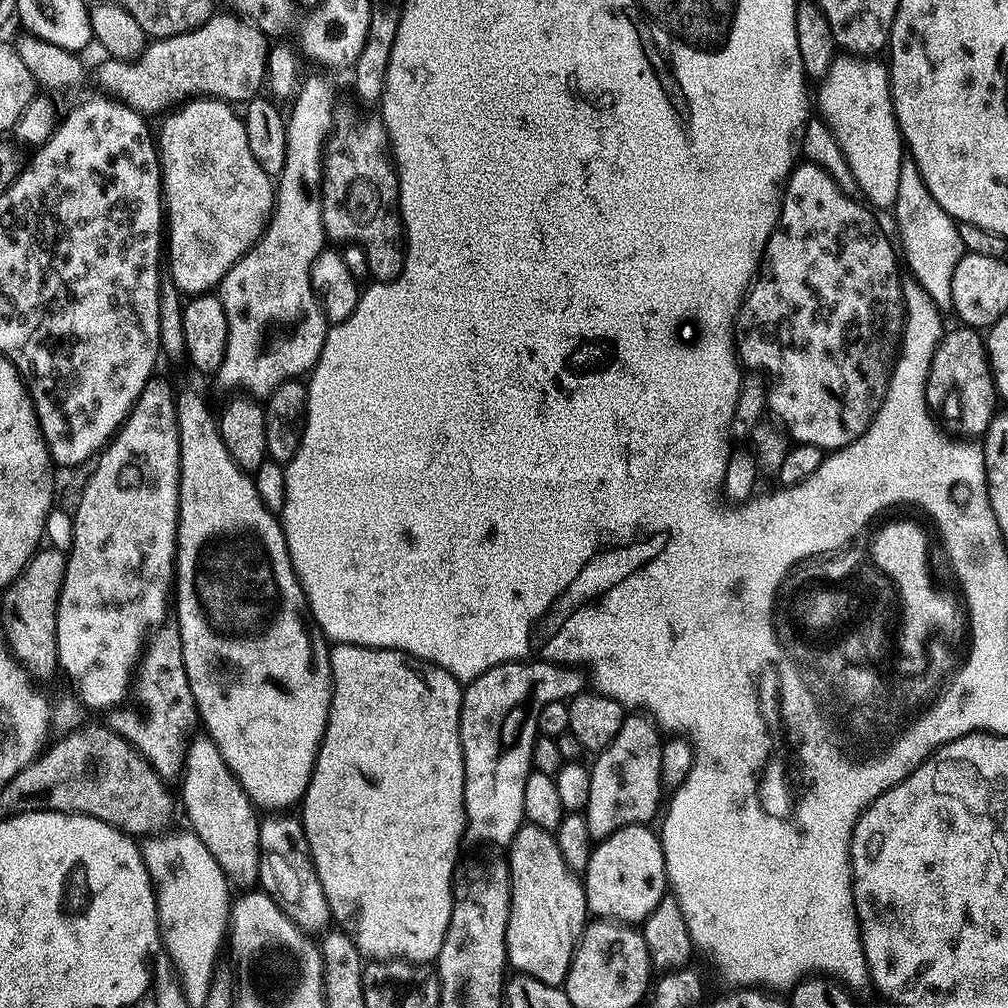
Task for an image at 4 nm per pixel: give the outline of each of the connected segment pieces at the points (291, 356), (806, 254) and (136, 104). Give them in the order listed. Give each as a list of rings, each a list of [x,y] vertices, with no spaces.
[[[312,76],[303,84],[304,81],[291,101],[292,113],[289,111],[286,116],[286,162],[274,184],[274,207],[268,225],[252,249],[224,275],[218,285],[218,295],[228,323],[226,354],[218,379],[224,384],[238,384],[242,387],[239,389],[256,398],[267,398],[282,382],[311,373],[322,354],[330,327],[324,319],[324,311],[320,309],[316,291],[312,289],[312,267],[314,258],[318,258],[320,251],[326,247],[320,202],[324,157],[333,131],[332,111],[336,108],[336,96],[332,93],[331,82],[320,76]]]
[[[811,162],[797,163],[789,172],[784,185],[776,229],[766,242],[764,257],[760,259],[759,269],[736,314],[734,347],[739,363],[747,371],[749,368],[752,372],[761,372],[768,379],[768,408],[776,415],[775,423],[796,444],[809,444],[825,450],[835,450],[845,448],[850,442],[854,442],[868,429],[870,422],[878,414],[892,377],[892,366],[900,350],[900,338],[904,335],[905,310],[902,273],[900,273],[902,264],[898,259],[897,245],[895,243],[892,245],[888,241],[887,234],[880,229],[879,222],[871,214],[873,215],[860,200],[850,199],[826,169]]]
[[[214,14],[205,24],[194,30],[183,32],[177,36],[153,39],[135,60],[105,59],[105,64],[100,68],[101,82],[109,88],[107,91],[113,97],[123,100],[124,103],[129,104],[132,109],[141,114],[158,112],[179,92],[192,92],[194,90],[198,92],[192,93],[205,94],[229,102],[251,100],[266,84],[266,71],[270,66],[269,37],[255,23],[235,14],[227,15]]]

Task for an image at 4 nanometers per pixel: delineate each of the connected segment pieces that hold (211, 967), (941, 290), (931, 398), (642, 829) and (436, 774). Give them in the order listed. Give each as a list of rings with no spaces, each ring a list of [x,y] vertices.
[[[161,834],[157,837],[148,838],[143,841],[142,855],[144,864],[148,868],[148,875],[152,878],[152,887],[156,893],[156,917],[160,923],[160,941],[164,944],[164,950],[168,954],[168,959],[172,961],[172,967],[176,974],[176,979],[180,982],[180,989],[184,992],[184,999],[189,1002],[202,1002],[210,994],[210,986],[212,985],[213,976],[217,975],[216,959],[222,956],[222,949],[226,944],[226,931],[228,926],[228,913],[230,911],[230,895],[228,896],[228,888],[230,889],[230,881],[225,876],[223,870],[218,866],[218,862],[214,862],[214,854],[210,854],[210,850],[206,850],[206,846],[202,846],[202,842],[194,834],[188,836],[168,836],[172,834]]]
[[[906,158],[902,164],[898,198],[895,199],[892,215],[896,218],[900,236],[898,242],[905,265],[911,270],[909,272],[911,277],[922,285],[941,313],[949,313],[953,302],[954,266],[958,264],[966,251],[960,238],[957,221],[946,214],[942,206],[939,206],[937,200],[930,194],[929,188],[925,186],[924,179],[917,170],[917,164],[911,158]]]
[[[956,326],[953,332],[952,329],[945,331],[930,366],[926,394],[929,409],[945,425],[948,423],[953,433],[964,438],[980,438],[988,431],[992,417],[998,412],[998,397],[992,368],[988,364],[986,340],[977,329]]]
[[[631,824],[610,834],[593,847],[588,868],[582,873],[586,902],[593,917],[636,926],[651,914],[658,902],[662,902],[669,887],[668,871],[664,865],[664,848],[660,845],[660,837],[650,829],[648,824]]]
[[[357,644],[331,645],[328,653],[332,667],[332,701],[328,721],[316,761],[312,766],[312,777],[304,791],[302,807],[298,812],[304,826],[306,842],[326,894],[328,911],[333,921],[337,920],[339,931],[345,932],[360,951],[361,957],[373,956],[376,960],[413,960],[416,964],[435,961],[442,950],[446,930],[450,926],[452,913],[452,889],[450,877],[458,867],[456,851],[462,848],[464,836],[464,800],[460,796],[460,778],[464,775],[463,748],[460,745],[460,698],[461,681],[454,679],[445,668],[427,664],[416,656],[408,656],[393,648],[367,648]]]

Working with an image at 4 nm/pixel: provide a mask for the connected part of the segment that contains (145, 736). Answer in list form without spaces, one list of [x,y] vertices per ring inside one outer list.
[[[160,626],[151,633],[134,684],[136,687],[134,696],[140,699],[144,712],[112,710],[107,713],[106,724],[123,740],[127,740],[152,765],[152,769],[159,776],[171,778],[183,767],[186,751],[184,735],[187,734],[188,727],[192,723],[195,725],[198,720],[196,699],[190,690],[190,682],[182,658],[179,628]]]

